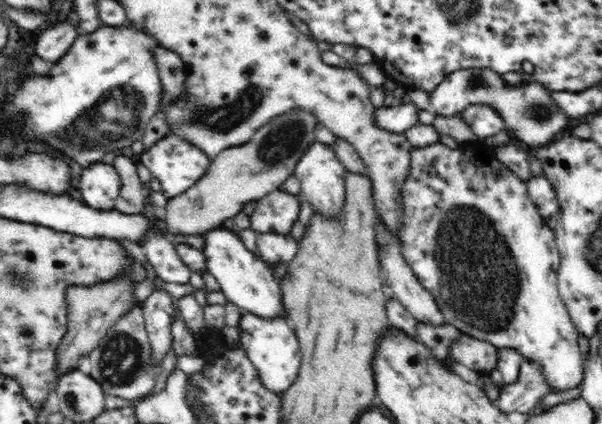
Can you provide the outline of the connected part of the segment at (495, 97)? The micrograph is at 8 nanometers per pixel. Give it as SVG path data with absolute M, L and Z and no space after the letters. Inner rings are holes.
M463 69L449 73L430 94L430 104L435 108L438 115L446 117L459 115L470 104L481 103L503 112L505 116L501 116L501 118L507 118L505 126L509 129L510 136L517 142L521 142L527 149L537 149L543 144L552 143L563 134L563 130L567 130L569 116L555 106L555 103L551 100L550 91L543 88L542 84L524 82L517 86L508 86L499 74L493 73L493 70L490 69Z

